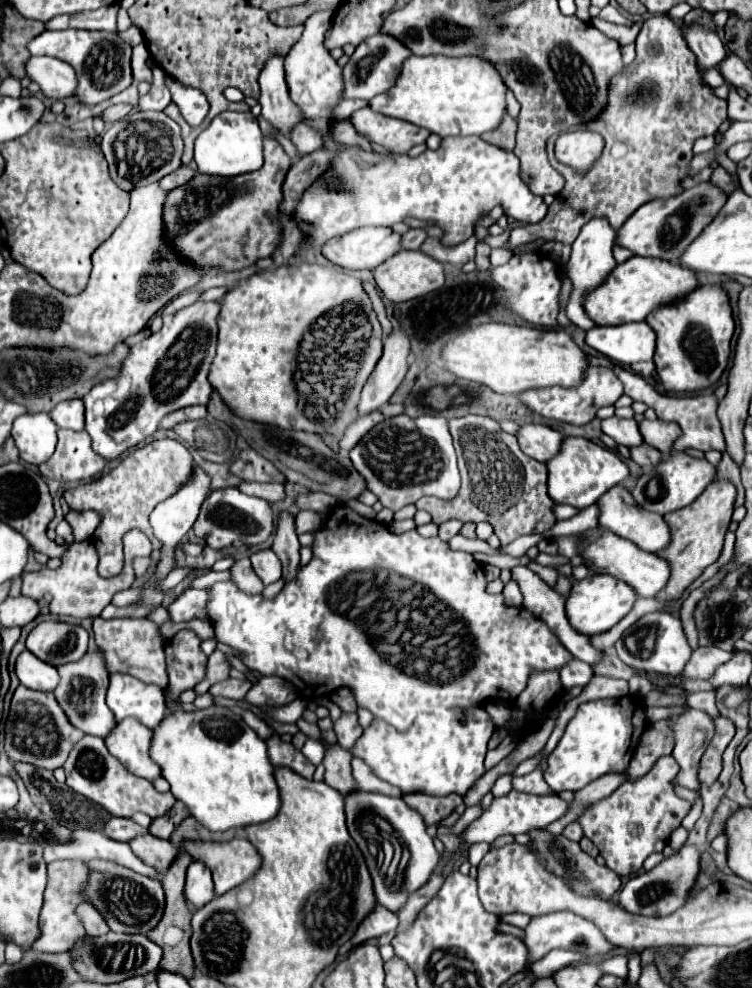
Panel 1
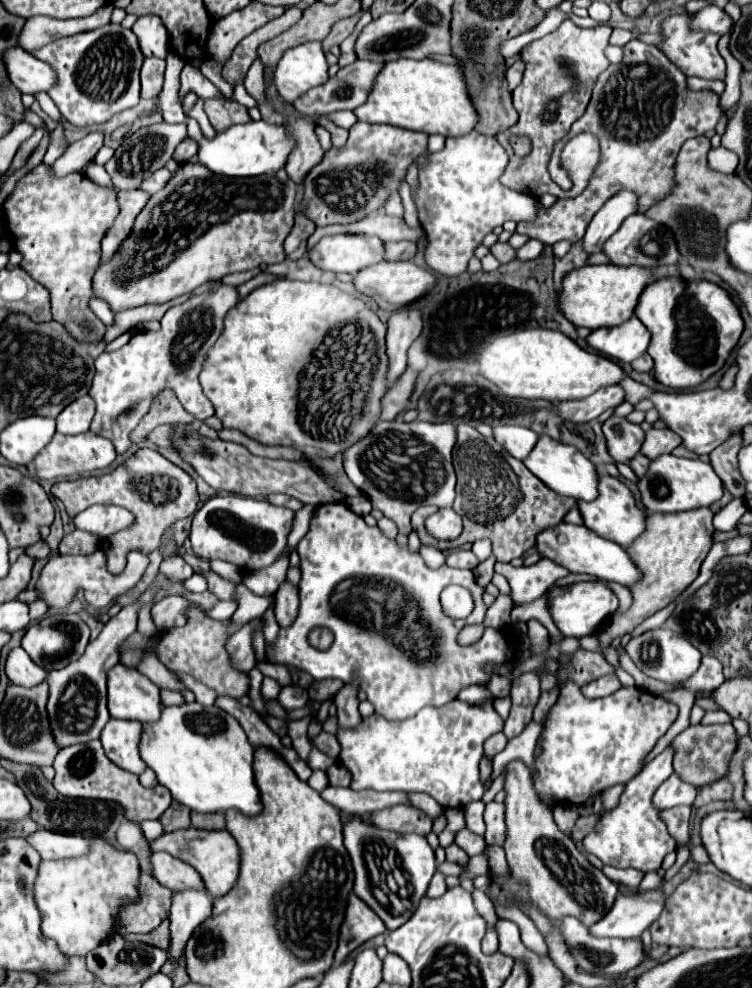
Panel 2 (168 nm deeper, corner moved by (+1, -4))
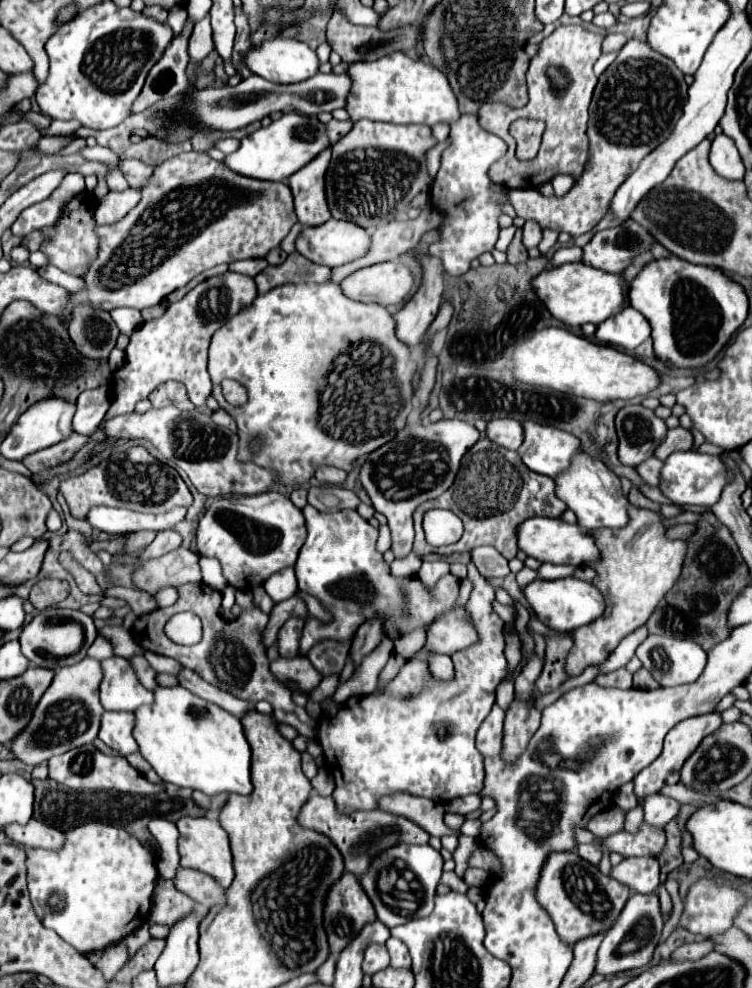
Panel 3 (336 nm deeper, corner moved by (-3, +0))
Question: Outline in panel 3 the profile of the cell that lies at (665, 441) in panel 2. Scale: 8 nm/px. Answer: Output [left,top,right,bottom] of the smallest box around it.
[656,428,694,460]

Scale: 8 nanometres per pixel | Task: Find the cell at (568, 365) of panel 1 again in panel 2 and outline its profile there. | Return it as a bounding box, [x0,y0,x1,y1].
[476,328,624,402]

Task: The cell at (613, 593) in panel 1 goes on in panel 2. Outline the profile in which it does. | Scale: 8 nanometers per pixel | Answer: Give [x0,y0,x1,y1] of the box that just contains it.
[550,582,618,638]

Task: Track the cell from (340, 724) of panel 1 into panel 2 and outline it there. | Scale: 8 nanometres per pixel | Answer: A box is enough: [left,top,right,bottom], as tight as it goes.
[334,684,362,728]

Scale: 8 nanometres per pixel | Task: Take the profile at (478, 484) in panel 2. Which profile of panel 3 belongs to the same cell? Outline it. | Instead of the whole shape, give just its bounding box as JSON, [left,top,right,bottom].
[414,438,566,560]

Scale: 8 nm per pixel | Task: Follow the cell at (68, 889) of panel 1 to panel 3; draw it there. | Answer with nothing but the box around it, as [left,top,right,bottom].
[26,822,158,954]

